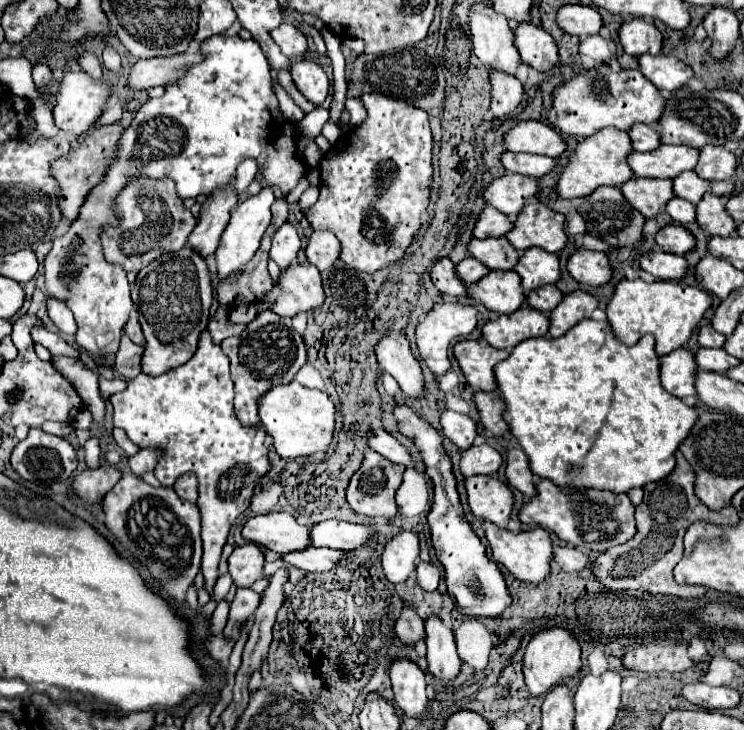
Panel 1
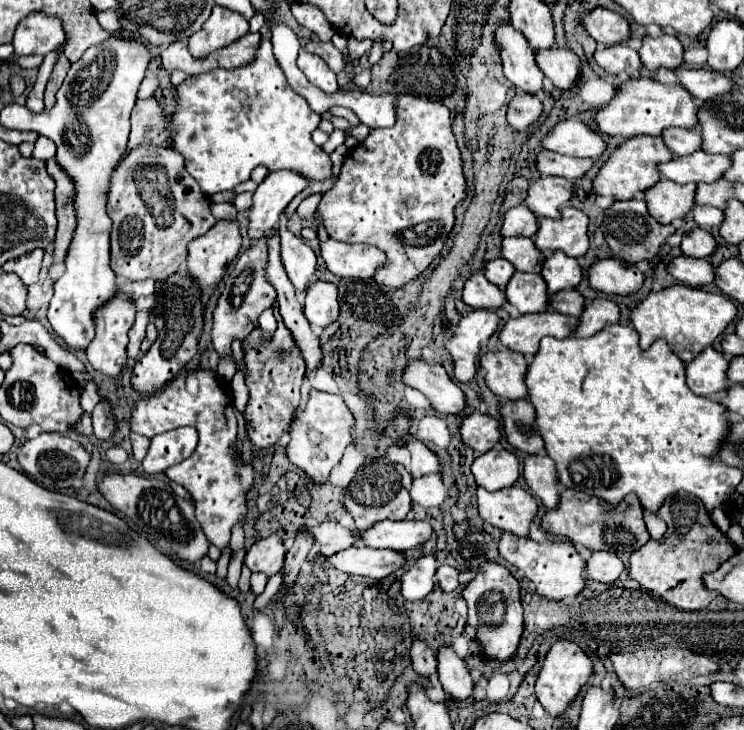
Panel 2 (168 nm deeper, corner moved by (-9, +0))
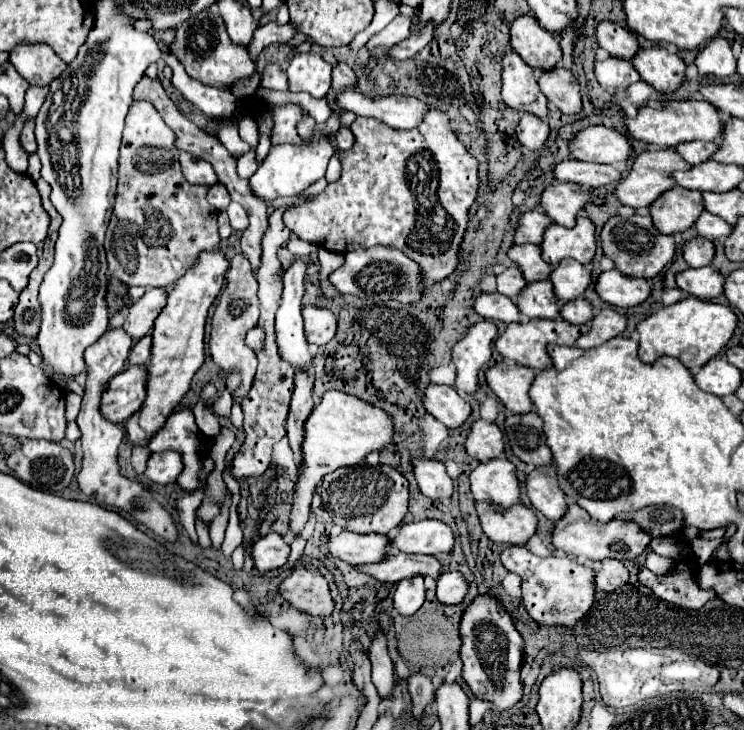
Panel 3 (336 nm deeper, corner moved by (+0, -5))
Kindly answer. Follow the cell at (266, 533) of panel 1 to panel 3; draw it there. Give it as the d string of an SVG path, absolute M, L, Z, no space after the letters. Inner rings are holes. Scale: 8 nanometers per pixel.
M344 530L338 536L328 536L328 554L352 566L380 562L388 552L388 542L390 538L382 534L354 534Z

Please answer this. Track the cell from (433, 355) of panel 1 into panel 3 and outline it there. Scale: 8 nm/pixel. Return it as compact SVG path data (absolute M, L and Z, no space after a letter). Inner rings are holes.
M492 320L476 322L468 328L466 336L452 348L452 360L456 364L456 384L460 394L474 394L478 388L478 372L492 356L492 342L498 330Z

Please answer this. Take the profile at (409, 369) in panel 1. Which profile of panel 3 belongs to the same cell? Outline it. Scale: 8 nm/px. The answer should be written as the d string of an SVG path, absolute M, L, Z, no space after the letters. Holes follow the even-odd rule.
M430 384L424 392L424 408L448 428L458 428L470 416L470 404L452 388Z

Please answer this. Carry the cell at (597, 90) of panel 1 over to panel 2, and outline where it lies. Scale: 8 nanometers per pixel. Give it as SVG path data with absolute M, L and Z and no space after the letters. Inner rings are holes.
M629 79L623 87L617 89L615 97L597 113L595 123L605 135L619 135L623 139L635 137L635 135L661 135L663 129L669 127L683 127L683 129L695 129L697 127L697 103L683 87L671 87L663 85L655 79Z

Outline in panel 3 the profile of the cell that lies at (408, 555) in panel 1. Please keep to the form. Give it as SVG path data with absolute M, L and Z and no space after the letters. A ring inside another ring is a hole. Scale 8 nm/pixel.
M412 576L408 580L402 580L396 586L394 592L394 608L402 616L414 614L424 602L424 578L422 576Z

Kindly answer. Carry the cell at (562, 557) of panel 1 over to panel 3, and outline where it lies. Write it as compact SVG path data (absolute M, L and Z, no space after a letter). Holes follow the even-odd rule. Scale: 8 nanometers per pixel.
M602 560L600 570L594 576L594 586L604 592L612 592L628 582L628 570L620 560Z

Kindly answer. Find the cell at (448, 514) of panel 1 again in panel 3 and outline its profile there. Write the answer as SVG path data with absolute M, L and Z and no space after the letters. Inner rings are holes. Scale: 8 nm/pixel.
M494 594L476 596L466 606L460 620L460 636L462 636L460 658L464 662L462 678L466 680L474 696L490 700L494 712L512 708L522 698L522 680L520 680L522 636L518 634L510 614L502 610L502 604Z

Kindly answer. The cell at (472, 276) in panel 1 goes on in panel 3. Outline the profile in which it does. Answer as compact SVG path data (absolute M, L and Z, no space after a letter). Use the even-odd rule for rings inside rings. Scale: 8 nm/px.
M518 266L506 268L502 274L496 276L496 282L498 282L498 292L508 296L508 298L512 298L512 300L516 300L516 296L522 290L522 286L526 286L526 280L522 278Z

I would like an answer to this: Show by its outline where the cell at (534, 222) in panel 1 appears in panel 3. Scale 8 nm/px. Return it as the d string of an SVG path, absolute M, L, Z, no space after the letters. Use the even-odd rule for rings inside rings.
M578 216L574 228L562 228L550 224L544 232L540 248L542 248L542 260L552 266L556 266L556 262L564 258L574 258L582 264L590 264L596 252L594 224L586 216Z

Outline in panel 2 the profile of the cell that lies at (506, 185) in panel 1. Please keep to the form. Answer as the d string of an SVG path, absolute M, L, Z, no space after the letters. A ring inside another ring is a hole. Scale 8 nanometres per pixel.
M541 177L529 187L525 205L539 217L561 217L561 209L571 203L575 183L565 177Z

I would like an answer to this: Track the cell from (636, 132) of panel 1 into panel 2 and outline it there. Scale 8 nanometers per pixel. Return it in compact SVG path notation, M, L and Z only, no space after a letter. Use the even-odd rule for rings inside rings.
M665 129L663 131L665 145L677 155L689 155L701 149L701 131L699 129Z

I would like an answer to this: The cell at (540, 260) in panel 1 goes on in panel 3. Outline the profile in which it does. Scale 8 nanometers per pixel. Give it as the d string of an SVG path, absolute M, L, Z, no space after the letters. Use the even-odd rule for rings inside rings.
M562 260L550 274L554 294L560 302L568 302L584 294L590 284L590 270L576 260Z

